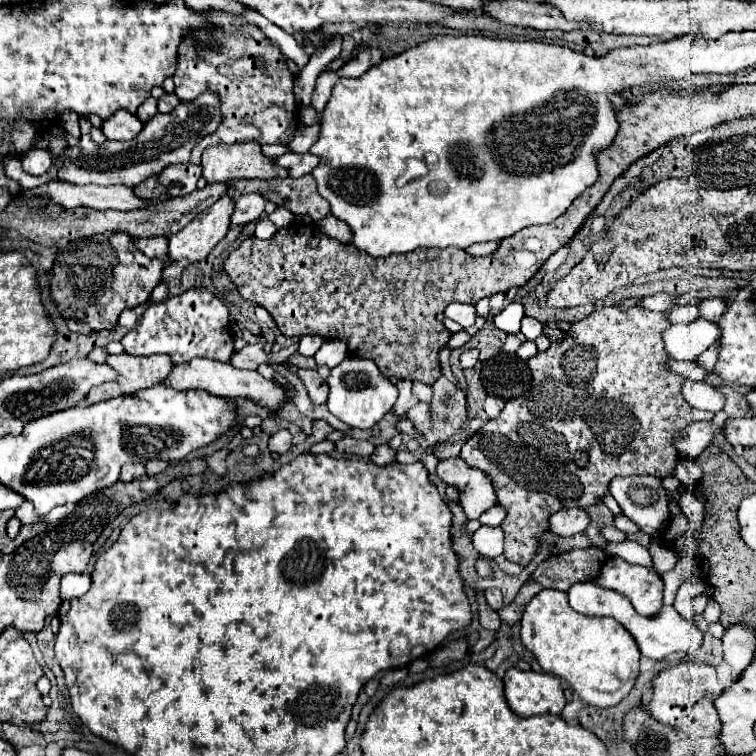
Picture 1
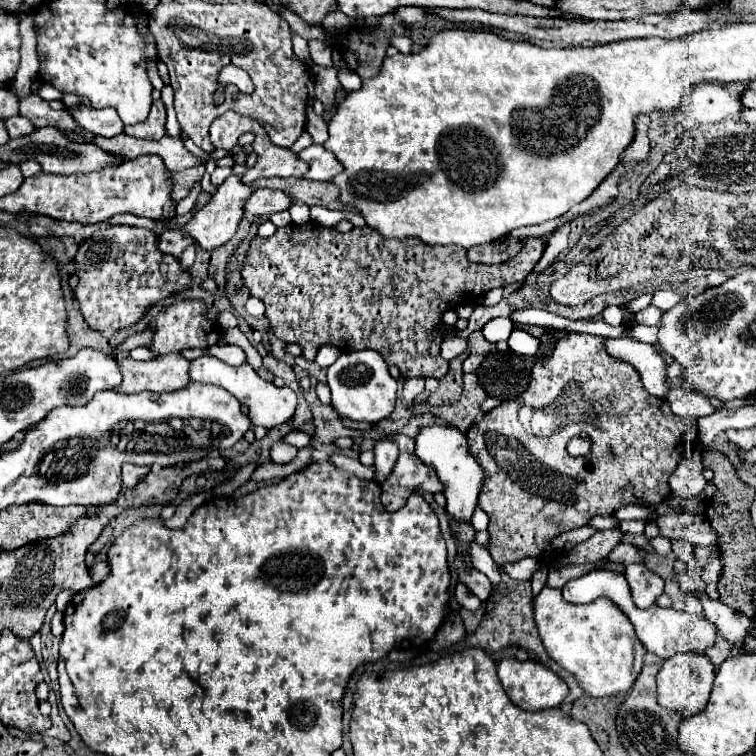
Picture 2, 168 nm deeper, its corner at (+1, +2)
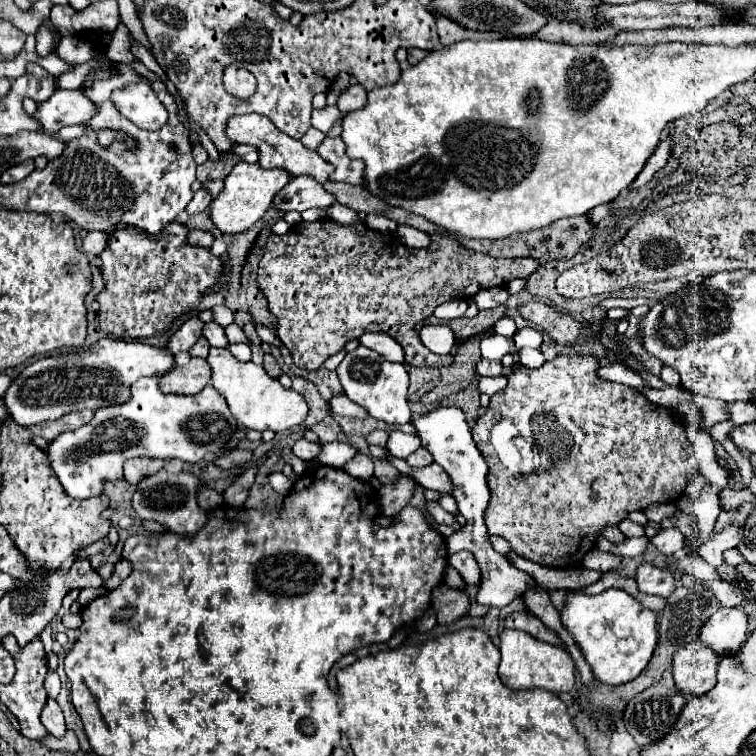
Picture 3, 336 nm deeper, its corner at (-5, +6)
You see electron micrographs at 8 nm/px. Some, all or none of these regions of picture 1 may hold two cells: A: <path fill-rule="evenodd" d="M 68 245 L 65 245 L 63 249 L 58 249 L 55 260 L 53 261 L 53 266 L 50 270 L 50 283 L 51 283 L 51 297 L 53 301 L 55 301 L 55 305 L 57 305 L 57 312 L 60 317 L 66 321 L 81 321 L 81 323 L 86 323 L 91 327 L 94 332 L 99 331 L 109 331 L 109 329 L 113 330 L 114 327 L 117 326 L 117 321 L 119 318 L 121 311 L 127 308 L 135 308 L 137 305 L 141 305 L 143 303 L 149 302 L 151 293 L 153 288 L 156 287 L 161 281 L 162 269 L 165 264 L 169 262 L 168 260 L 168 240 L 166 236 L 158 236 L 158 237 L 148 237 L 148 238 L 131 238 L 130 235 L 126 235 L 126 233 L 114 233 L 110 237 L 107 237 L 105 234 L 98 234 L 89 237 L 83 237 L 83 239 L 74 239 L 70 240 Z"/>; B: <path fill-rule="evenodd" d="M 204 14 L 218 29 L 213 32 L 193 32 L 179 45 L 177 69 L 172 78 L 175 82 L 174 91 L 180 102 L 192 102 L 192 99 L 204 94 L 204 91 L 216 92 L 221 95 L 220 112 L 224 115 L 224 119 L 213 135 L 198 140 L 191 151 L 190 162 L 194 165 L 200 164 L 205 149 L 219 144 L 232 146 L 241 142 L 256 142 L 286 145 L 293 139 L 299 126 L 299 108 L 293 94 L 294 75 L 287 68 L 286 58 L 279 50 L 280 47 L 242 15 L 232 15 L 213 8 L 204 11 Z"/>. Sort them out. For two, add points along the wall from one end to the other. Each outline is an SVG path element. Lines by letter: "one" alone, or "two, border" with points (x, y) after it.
A: two, border (132, 238), (132, 242), (143, 253), (151, 258), (161, 259), (165, 263)
B: one

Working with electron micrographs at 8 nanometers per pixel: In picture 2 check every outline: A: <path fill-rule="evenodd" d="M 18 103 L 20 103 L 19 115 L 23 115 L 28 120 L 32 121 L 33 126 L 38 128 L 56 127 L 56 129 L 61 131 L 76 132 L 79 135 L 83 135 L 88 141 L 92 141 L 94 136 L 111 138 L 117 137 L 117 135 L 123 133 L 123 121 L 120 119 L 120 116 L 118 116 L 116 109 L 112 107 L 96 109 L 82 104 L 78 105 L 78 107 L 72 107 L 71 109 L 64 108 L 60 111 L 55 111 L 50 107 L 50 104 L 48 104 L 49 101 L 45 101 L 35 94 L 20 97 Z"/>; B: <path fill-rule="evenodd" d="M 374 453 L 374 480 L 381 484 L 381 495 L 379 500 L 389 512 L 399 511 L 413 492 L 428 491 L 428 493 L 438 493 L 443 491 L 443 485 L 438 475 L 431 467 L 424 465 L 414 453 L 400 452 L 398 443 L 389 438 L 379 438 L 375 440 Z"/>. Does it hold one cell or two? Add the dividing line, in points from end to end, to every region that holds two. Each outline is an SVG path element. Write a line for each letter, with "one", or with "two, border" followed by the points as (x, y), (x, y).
A: two, border (67, 109), (77, 125), (95, 135)
B: two, border (401, 452), (391, 473), (381, 484)

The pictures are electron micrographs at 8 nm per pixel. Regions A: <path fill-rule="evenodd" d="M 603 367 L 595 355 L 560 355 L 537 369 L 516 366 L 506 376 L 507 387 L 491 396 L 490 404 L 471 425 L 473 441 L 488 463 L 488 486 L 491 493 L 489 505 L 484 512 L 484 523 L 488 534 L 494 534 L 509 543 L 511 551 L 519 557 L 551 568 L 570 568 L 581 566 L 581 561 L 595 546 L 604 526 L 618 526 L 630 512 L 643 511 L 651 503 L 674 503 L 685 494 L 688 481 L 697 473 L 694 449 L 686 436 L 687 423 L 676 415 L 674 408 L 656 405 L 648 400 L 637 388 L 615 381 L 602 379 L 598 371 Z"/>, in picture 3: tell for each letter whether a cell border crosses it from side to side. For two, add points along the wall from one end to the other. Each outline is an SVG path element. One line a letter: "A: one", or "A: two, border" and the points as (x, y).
A: one

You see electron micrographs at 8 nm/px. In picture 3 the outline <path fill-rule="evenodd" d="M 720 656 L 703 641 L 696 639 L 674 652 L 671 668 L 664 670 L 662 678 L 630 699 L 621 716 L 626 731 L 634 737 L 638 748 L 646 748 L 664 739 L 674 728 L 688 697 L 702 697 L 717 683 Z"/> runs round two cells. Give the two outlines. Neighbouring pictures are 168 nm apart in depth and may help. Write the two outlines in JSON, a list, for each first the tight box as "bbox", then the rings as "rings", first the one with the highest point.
[{"bbox":[671,639,720,697],"rings":[[[696,639],[678,648],[671,663],[674,683],[686,697],[702,697],[717,683],[720,656]]]},{"bbox":[621,668,688,748],"rings":[[[667,668],[664,670],[662,678],[659,678],[659,681],[654,681],[650,687],[637,693],[634,698],[628,701],[621,720],[626,726],[626,731],[634,737],[633,739],[637,743],[638,748],[646,748],[664,739],[670,733],[687,700],[688,697],[676,689],[672,670]]]}]

